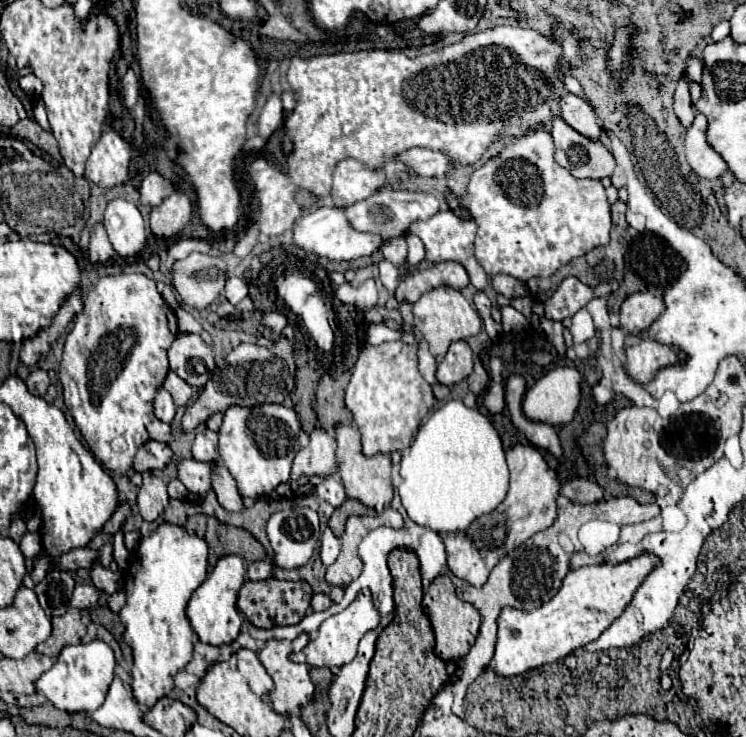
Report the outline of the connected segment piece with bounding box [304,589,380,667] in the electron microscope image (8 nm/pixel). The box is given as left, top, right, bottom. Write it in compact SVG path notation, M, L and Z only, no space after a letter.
M362 589L358 593L358 597L352 601L350 607L346 607L342 613L336 613L332 617L328 617L318 631L318 637L312 639L306 647L304 647L304 655L306 655L306 663L310 667L342 667L346 663L350 663L356 657L356 649L360 639L370 631L376 629L380 623L380 613L374 605L372 593L370 589Z

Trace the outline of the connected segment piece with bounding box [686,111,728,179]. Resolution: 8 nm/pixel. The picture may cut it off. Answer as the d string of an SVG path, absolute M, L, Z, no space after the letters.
M696 111L694 123L686 133L686 157L694 173L698 173L704 179L716 179L722 173L726 173L728 167L726 161L706 141L706 131L708 131L708 119L704 113Z

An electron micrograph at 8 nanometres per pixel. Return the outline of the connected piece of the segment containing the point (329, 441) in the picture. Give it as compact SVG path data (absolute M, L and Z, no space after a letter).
M318 427L310 433L310 445L296 453L290 473L290 483L298 481L302 475L328 477L334 475L336 471L338 471L336 439L328 431Z

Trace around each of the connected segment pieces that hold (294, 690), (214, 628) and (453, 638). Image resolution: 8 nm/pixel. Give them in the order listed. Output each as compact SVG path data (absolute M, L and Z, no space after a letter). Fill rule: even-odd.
M268 641L258 657L276 685L274 691L266 695L266 701L276 713L290 715L312 699L314 683L310 669L308 665L290 661L290 641Z
M234 555L222 557L216 563L210 577L198 589L198 593L194 593L194 597L190 597L188 607L186 607L186 615L190 619L194 633L198 635L198 639L202 643L212 645L212 647L222 647L222 645L230 645L238 637L244 617L242 617L242 613L238 613L236 599L238 599L242 583L244 583L244 561L242 561L242 557L234 557Z
M440 575L440 577L434 579L434 583L430 585L430 591L424 595L422 605L424 605L426 617L430 619L434 637L436 637L436 653L438 653L438 657L446 657L446 661L462 659L470 651L472 643L478 637L480 623L482 623L480 613L470 603L458 599L452 581L446 575Z

